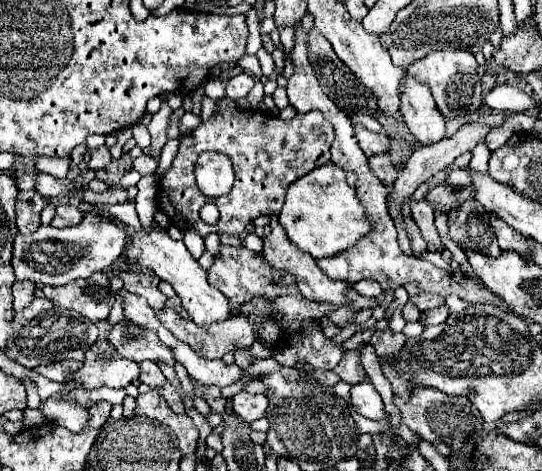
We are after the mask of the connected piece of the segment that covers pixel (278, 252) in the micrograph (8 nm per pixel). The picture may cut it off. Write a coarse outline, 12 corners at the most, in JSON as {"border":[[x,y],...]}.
{"border":[[277,216],[263,256],[297,280],[299,292],[335,308],[327,318],[347,326],[345,282],[327,278],[315,260],[289,242]]}

